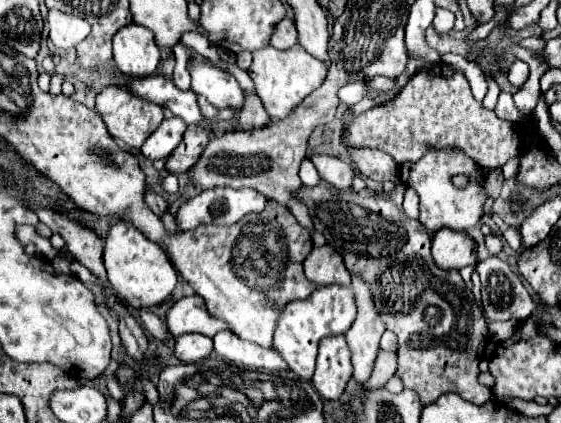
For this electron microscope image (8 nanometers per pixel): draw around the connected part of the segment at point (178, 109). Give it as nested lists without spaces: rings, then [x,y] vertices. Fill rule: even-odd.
[[[121,76],[119,84],[129,86],[137,96],[151,100],[163,108],[169,108],[175,116],[179,116],[185,124],[197,124],[203,120],[203,114],[197,106],[195,92],[179,90],[171,80],[149,76],[149,78],[127,78]]]

